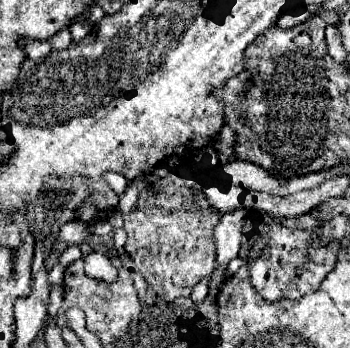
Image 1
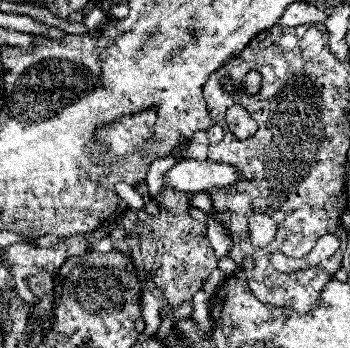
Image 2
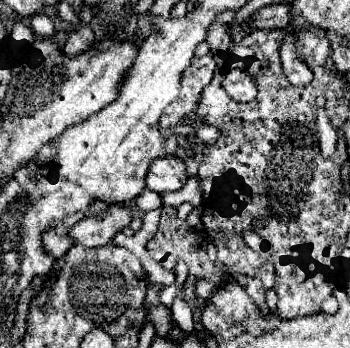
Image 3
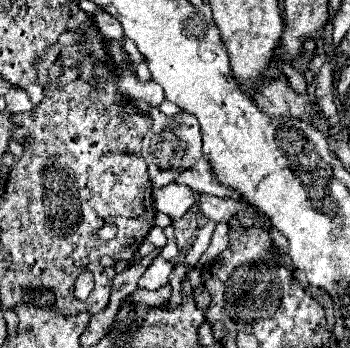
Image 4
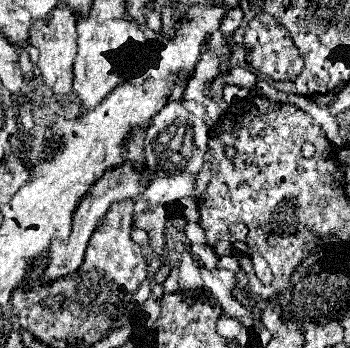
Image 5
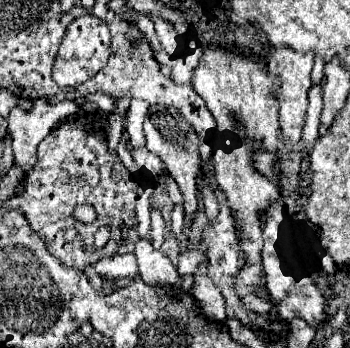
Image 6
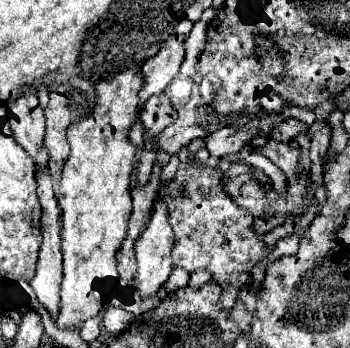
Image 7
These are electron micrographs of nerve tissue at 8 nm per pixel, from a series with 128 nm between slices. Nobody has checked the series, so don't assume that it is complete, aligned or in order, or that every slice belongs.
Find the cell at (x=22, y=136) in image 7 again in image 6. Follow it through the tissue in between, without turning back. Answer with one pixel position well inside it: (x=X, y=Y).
(x=335, y=83)

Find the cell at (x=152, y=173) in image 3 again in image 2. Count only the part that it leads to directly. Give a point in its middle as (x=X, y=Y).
(x=188, y=176)

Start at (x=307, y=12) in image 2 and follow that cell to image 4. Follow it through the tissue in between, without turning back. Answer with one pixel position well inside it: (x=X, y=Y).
(x=109, y=29)

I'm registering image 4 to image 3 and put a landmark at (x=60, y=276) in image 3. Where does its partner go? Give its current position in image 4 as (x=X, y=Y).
(x=289, y=276)

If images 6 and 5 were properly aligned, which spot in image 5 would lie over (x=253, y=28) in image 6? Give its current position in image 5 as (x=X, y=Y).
(x=96, y=28)

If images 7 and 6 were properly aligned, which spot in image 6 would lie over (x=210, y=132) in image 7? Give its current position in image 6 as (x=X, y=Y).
(x=139, y=132)

